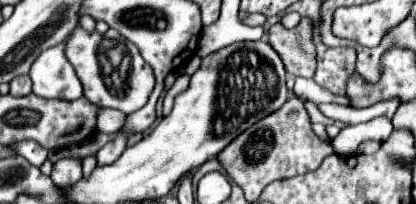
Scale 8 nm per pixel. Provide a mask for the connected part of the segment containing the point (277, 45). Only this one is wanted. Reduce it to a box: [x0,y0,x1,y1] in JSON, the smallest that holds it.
[268,18,316,78]

